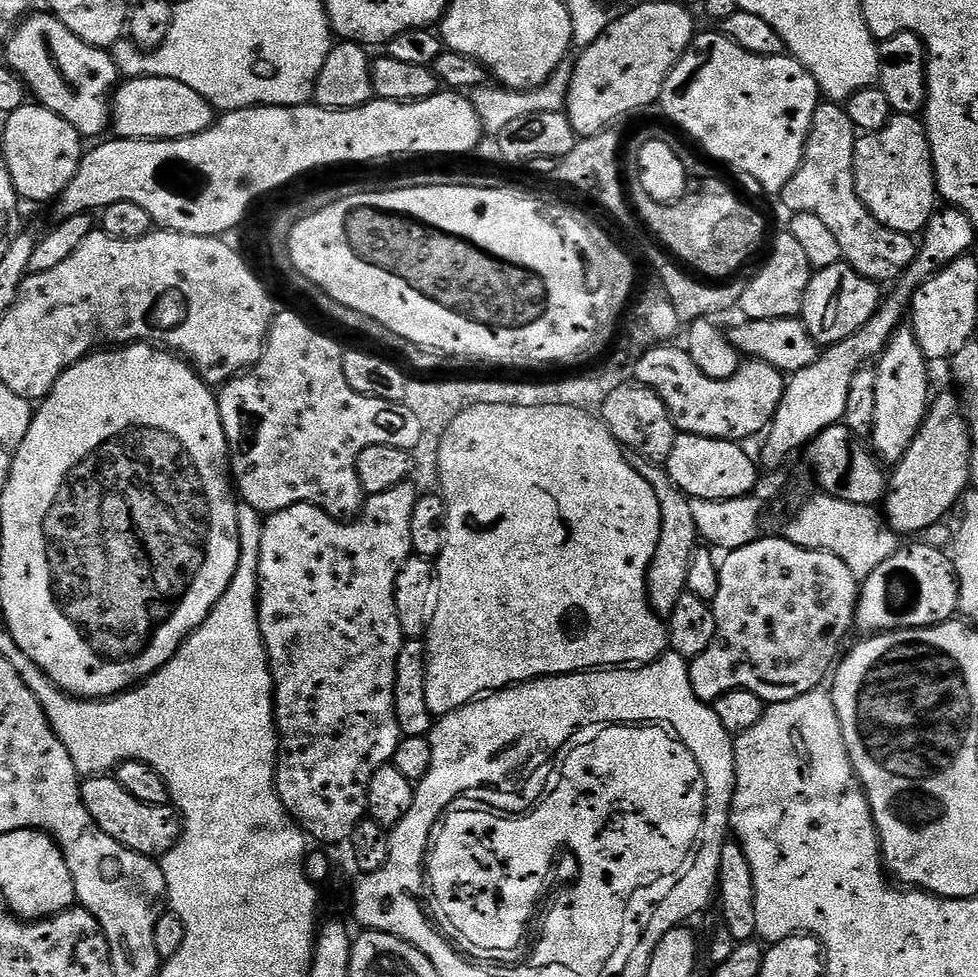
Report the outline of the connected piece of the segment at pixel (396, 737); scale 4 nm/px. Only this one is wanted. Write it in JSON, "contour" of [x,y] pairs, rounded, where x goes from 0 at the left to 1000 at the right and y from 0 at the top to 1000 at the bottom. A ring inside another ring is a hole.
{"contour":[[[414,493],[395,502],[395,506],[377,508],[373,511],[367,528],[359,534],[349,534],[320,516],[302,516],[292,522],[277,525],[270,532],[268,542],[268,563],[264,575],[266,589],[266,648],[270,654],[270,663],[274,667],[274,681],[278,687],[280,705],[280,724],[282,727],[282,752],[284,754],[284,777],[282,780],[282,811],[290,822],[290,828],[300,839],[311,849],[320,861],[328,860],[331,864],[348,864],[359,861],[362,850],[373,838],[376,830],[376,810],[378,796],[382,788],[392,782],[399,782],[411,756],[405,724],[403,723],[403,694],[407,669],[415,654],[411,641],[407,637],[405,623],[405,593],[413,581],[413,576],[422,568],[419,555],[419,526],[427,511],[424,494]]]}

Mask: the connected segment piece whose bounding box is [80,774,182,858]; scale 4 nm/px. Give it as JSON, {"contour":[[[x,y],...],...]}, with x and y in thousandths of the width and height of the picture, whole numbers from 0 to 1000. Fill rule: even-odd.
{"contour":[[[107,792],[104,794],[91,794],[83,801],[82,812],[84,813],[84,821],[88,825],[88,829],[92,829],[92,837],[96,837],[96,841],[108,854],[112,854],[112,858],[117,858],[117,862],[125,862],[125,866],[129,866],[133,870],[137,870],[146,876],[156,878],[166,878],[174,870],[178,870],[178,866],[183,863],[186,853],[186,836],[179,826],[172,823],[150,823],[149,821],[141,821],[141,817],[137,817],[137,813],[133,813],[123,801],[119,799],[118,793]]]}

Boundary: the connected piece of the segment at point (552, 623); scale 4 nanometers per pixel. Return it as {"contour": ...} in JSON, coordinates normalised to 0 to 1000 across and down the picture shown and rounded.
{"contour":[[[481,416],[481,420],[472,420],[464,432],[456,440],[448,456],[448,485],[450,486],[449,507],[454,509],[458,529],[456,530],[456,555],[450,564],[446,578],[446,595],[448,596],[448,624],[444,624],[444,637],[440,637],[436,662],[438,665],[438,697],[436,698],[436,723],[440,723],[443,734],[458,733],[461,729],[469,729],[484,716],[490,716],[500,710],[522,704],[526,700],[538,700],[541,696],[555,696],[558,692],[578,692],[584,688],[604,688],[606,686],[625,686],[635,682],[657,682],[668,680],[674,671],[684,666],[683,644],[680,636],[672,631],[663,616],[662,590],[673,562],[675,522],[673,510],[669,502],[665,502],[665,493],[644,477],[641,466],[636,462],[634,453],[627,448],[612,425],[606,424],[600,418],[587,416]]]}

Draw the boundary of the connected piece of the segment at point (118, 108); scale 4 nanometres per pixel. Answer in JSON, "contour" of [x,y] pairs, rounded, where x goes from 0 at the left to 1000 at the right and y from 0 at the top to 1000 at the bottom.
{"contour":[[[140,78],[128,81],[122,87],[117,98],[117,122],[112,131],[124,143],[192,143],[198,137],[207,137],[216,131],[218,126],[217,106],[211,100],[207,100],[202,92],[194,92],[194,88],[188,87],[187,84],[178,84],[178,80]]]}

